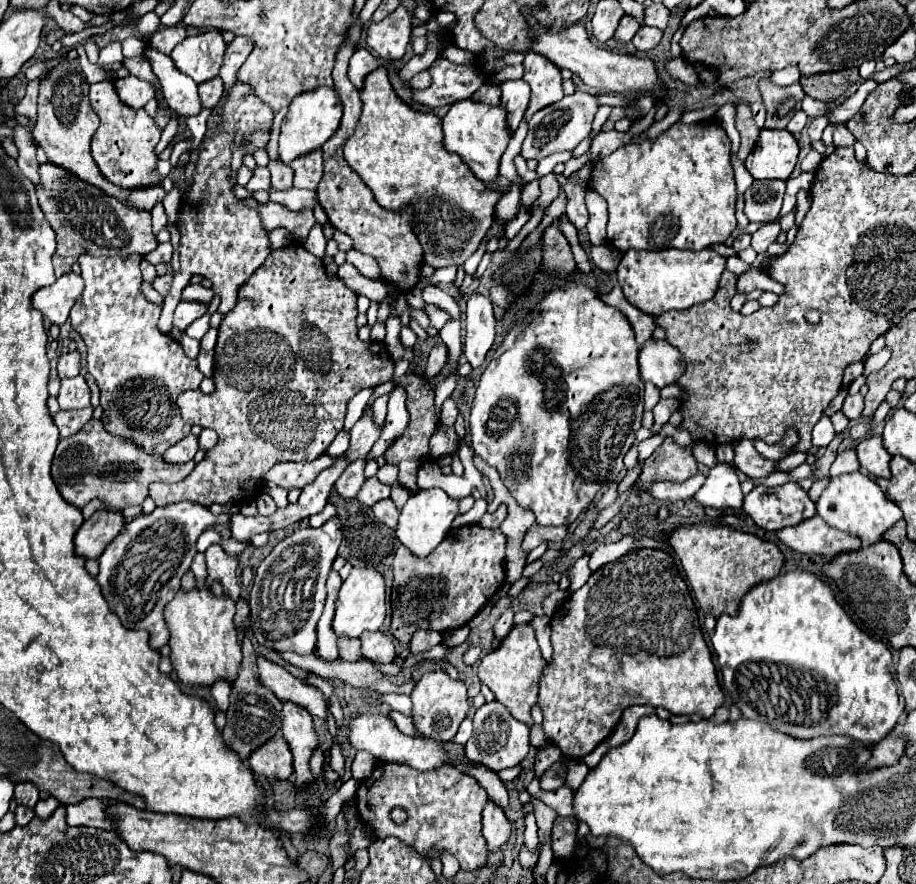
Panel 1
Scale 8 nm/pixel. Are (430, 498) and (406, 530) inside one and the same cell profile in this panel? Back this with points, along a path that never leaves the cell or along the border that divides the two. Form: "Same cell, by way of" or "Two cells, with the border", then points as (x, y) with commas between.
Same cell, by way of (421, 516)

